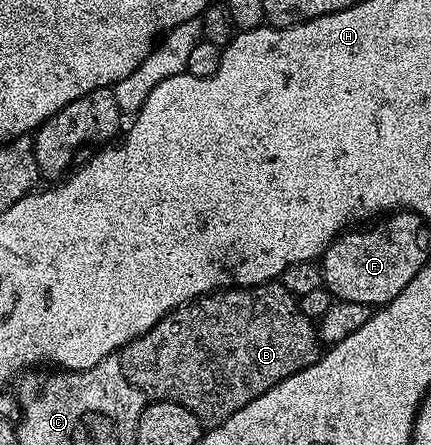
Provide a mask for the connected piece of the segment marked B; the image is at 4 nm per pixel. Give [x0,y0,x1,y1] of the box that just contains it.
[118,281,322,427]

